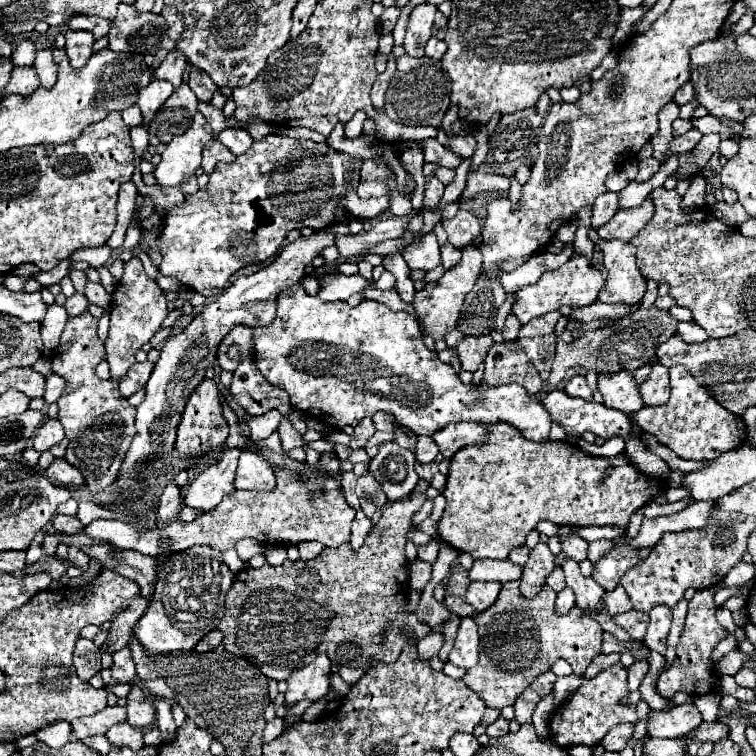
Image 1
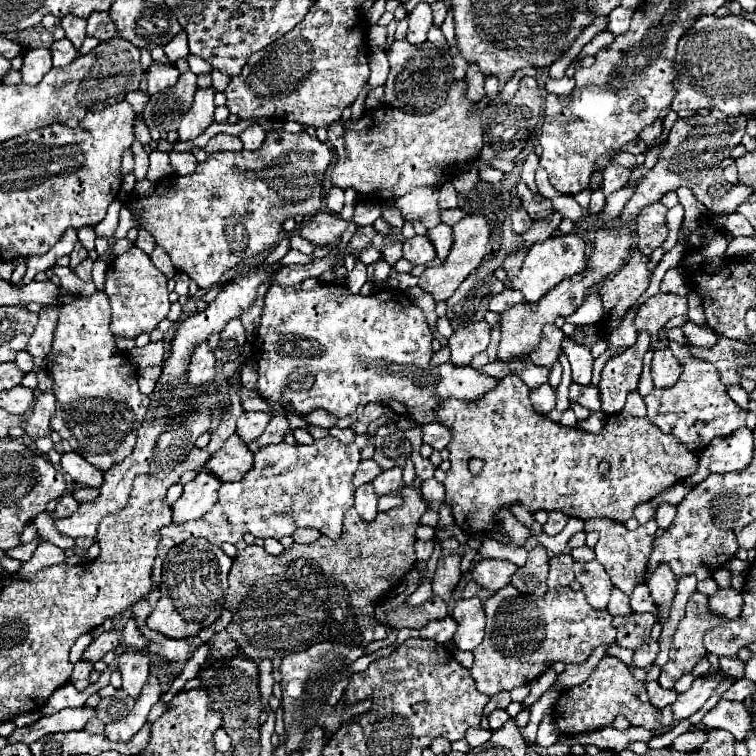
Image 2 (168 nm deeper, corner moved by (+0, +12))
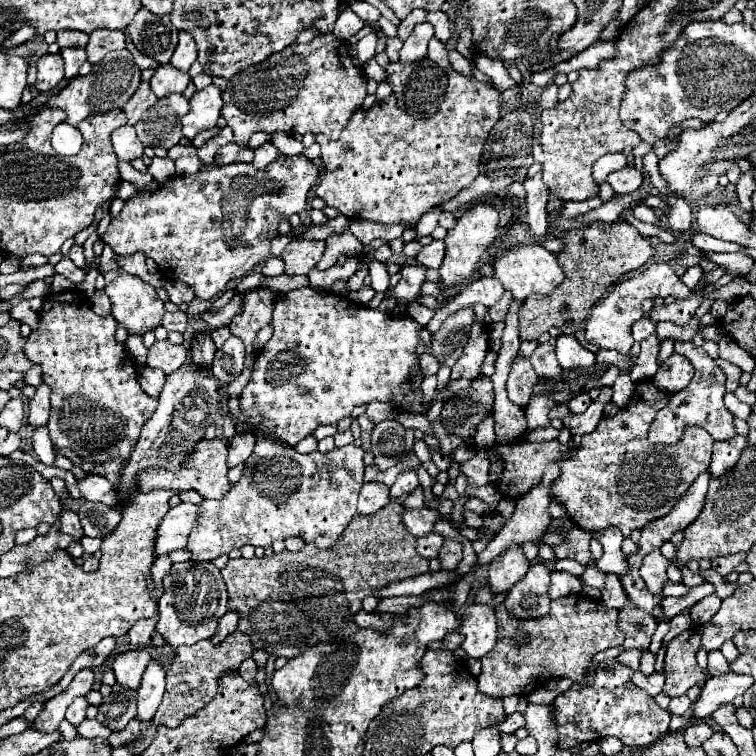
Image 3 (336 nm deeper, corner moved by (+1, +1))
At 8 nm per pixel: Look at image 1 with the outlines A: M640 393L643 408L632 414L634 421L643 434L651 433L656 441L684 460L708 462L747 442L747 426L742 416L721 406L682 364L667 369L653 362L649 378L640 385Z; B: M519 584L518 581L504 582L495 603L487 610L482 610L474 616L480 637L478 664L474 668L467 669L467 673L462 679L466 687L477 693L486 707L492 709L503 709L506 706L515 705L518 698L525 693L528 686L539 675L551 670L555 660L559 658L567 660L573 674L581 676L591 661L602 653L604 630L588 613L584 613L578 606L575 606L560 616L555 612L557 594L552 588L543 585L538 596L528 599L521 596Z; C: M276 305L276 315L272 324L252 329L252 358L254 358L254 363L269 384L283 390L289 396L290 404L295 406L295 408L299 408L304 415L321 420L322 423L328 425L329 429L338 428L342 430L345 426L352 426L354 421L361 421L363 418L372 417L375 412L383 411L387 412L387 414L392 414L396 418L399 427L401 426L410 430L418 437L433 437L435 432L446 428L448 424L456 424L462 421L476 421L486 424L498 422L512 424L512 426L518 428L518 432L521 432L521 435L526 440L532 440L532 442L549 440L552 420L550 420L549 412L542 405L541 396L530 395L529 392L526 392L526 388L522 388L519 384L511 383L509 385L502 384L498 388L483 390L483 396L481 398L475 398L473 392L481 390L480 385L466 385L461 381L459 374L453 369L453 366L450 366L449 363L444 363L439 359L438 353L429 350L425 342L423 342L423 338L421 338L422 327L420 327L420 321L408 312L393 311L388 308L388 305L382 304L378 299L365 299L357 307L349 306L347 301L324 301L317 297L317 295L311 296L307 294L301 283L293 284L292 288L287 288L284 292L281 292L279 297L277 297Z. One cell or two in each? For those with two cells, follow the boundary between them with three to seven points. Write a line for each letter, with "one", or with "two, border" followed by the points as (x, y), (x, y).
A: two, border (668, 368), (670, 385), (668, 399), (664, 403), (657, 405), (643, 405)
B: one
C: one

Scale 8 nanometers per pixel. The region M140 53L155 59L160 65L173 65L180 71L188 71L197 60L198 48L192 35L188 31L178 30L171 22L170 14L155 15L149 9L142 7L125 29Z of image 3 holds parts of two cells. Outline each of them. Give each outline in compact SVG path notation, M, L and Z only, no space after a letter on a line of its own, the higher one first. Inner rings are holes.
M142 7L125 29L140 53L167 65L179 42L179 30L171 22L170 14L155 15Z
M179 30L178 46L170 58L169 65L179 68L180 71L188 71L197 57L198 48L194 38L188 31Z

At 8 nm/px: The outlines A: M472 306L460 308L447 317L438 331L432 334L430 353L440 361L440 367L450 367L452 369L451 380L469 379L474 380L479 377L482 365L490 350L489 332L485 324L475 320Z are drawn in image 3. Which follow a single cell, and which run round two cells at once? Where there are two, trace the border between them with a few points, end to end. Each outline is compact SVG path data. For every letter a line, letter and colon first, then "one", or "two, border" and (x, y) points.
A: two, border (475, 320), (470, 326), (468, 338), (463, 349), (451, 368)

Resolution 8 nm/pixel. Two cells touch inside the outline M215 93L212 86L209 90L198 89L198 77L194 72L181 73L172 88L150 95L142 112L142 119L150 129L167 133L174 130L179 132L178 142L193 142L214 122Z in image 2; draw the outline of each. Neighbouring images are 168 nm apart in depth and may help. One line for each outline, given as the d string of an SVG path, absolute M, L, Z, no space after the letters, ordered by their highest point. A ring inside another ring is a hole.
M181 73L172 88L150 95L142 112L144 124L159 132L177 131L182 117L191 109L197 89L197 75Z
M211 86L209 90L197 89L191 109L180 122L178 142L193 142L197 136L201 136L210 124L214 122L214 95L216 91Z

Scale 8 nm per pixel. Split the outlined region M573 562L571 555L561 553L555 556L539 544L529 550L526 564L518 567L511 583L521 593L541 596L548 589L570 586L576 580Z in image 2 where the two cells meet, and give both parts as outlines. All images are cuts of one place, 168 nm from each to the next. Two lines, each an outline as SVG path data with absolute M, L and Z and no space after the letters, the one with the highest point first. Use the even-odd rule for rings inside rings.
M541 544L535 546L533 550L529 550L526 564L523 567L518 567L511 578L511 583L519 592L541 596L548 590L547 576L550 555Z
M566 553L551 554L549 559L549 570L547 576L548 589L557 588L560 586L570 586L575 581L573 572L574 559Z

